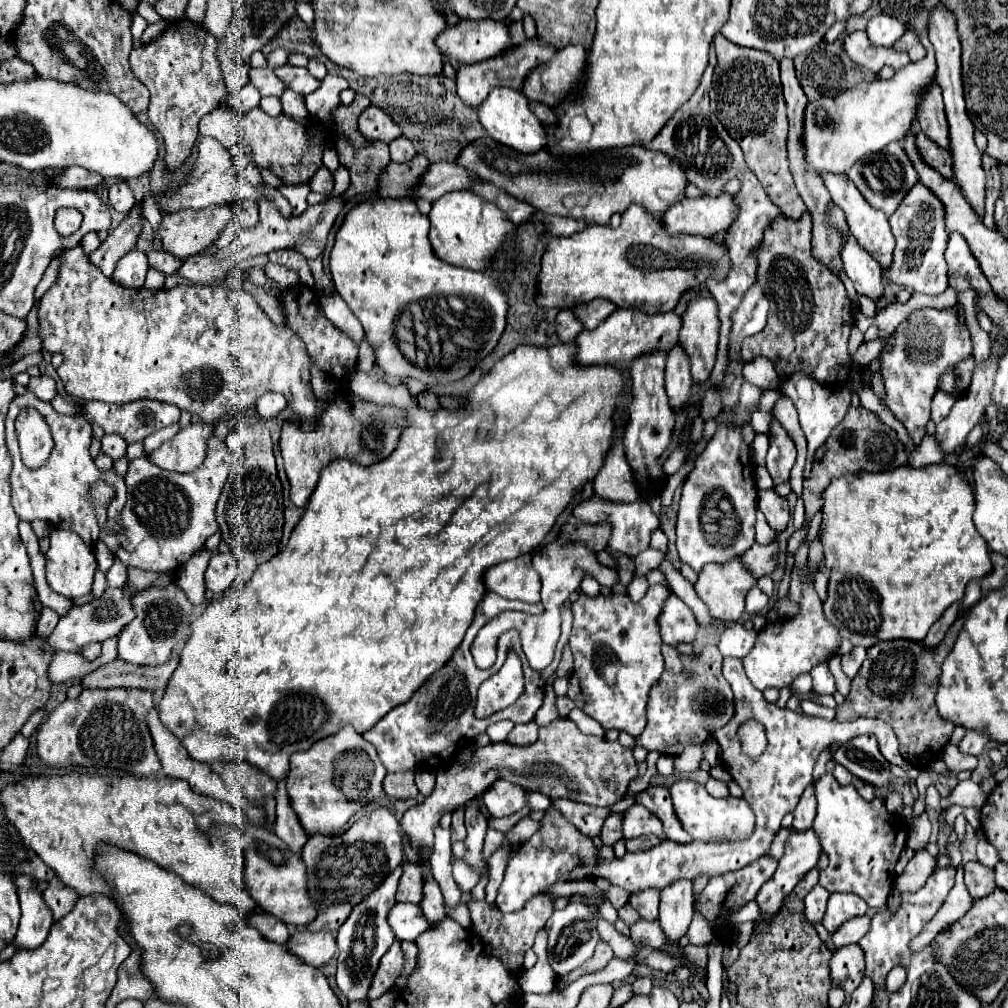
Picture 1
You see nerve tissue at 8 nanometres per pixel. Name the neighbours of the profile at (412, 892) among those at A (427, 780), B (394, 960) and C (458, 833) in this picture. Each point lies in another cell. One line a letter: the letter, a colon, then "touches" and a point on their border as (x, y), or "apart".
A: apart
B: apart
C: apart

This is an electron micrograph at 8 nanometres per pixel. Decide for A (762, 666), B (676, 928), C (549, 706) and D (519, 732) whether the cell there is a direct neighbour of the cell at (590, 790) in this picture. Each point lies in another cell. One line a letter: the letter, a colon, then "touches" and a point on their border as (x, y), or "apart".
A: apart
B: apart
C: touches (550, 722)
D: touches (519, 745)

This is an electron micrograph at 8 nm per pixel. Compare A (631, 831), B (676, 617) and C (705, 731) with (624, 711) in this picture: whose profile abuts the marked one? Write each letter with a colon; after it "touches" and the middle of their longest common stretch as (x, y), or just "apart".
A: apart
B: touches (659, 617)
C: touches (646, 708)

